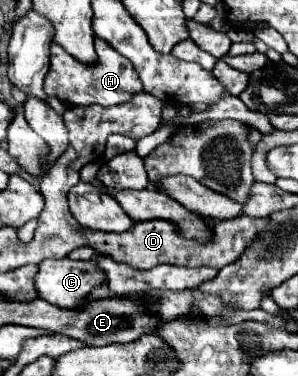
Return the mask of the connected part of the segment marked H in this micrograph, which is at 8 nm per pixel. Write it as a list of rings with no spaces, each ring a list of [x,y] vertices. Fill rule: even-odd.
[[[95,39],[95,49],[99,55],[99,61],[95,65],[83,65],[75,61],[75,57],[67,55],[67,51],[61,45],[51,45],[51,67],[45,77],[45,93],[49,97],[57,97],[65,105],[119,105],[131,101],[131,97],[139,91],[143,91],[139,75],[135,73],[131,61],[127,61],[123,55],[119,55],[107,41]]]

